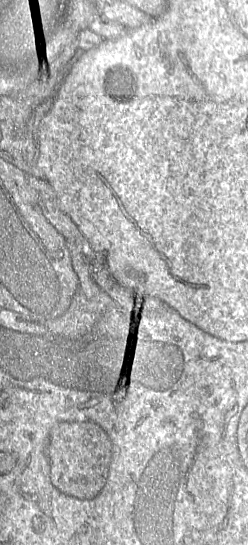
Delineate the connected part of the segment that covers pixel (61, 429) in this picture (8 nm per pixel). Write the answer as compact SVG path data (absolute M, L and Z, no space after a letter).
M91 421L58 423L51 430L47 445L51 482L66 494L92 498L105 482L111 451L111 441L107 433L96 423Z

